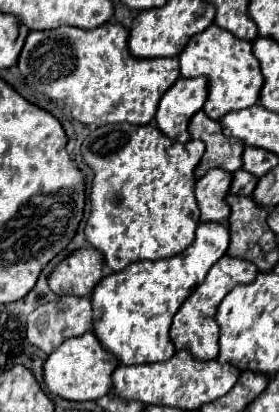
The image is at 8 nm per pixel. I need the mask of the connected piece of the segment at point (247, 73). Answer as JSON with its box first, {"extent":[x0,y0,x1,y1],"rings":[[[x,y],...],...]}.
{"extent":[179,25,263,119],"rings":[[[211,25],[207,31],[191,37],[187,47],[179,53],[181,77],[207,77],[209,79],[209,97],[203,111],[211,119],[221,119],[231,111],[245,109],[259,101],[259,93],[263,87],[261,67],[253,55],[251,43],[237,39],[233,33]]]}

